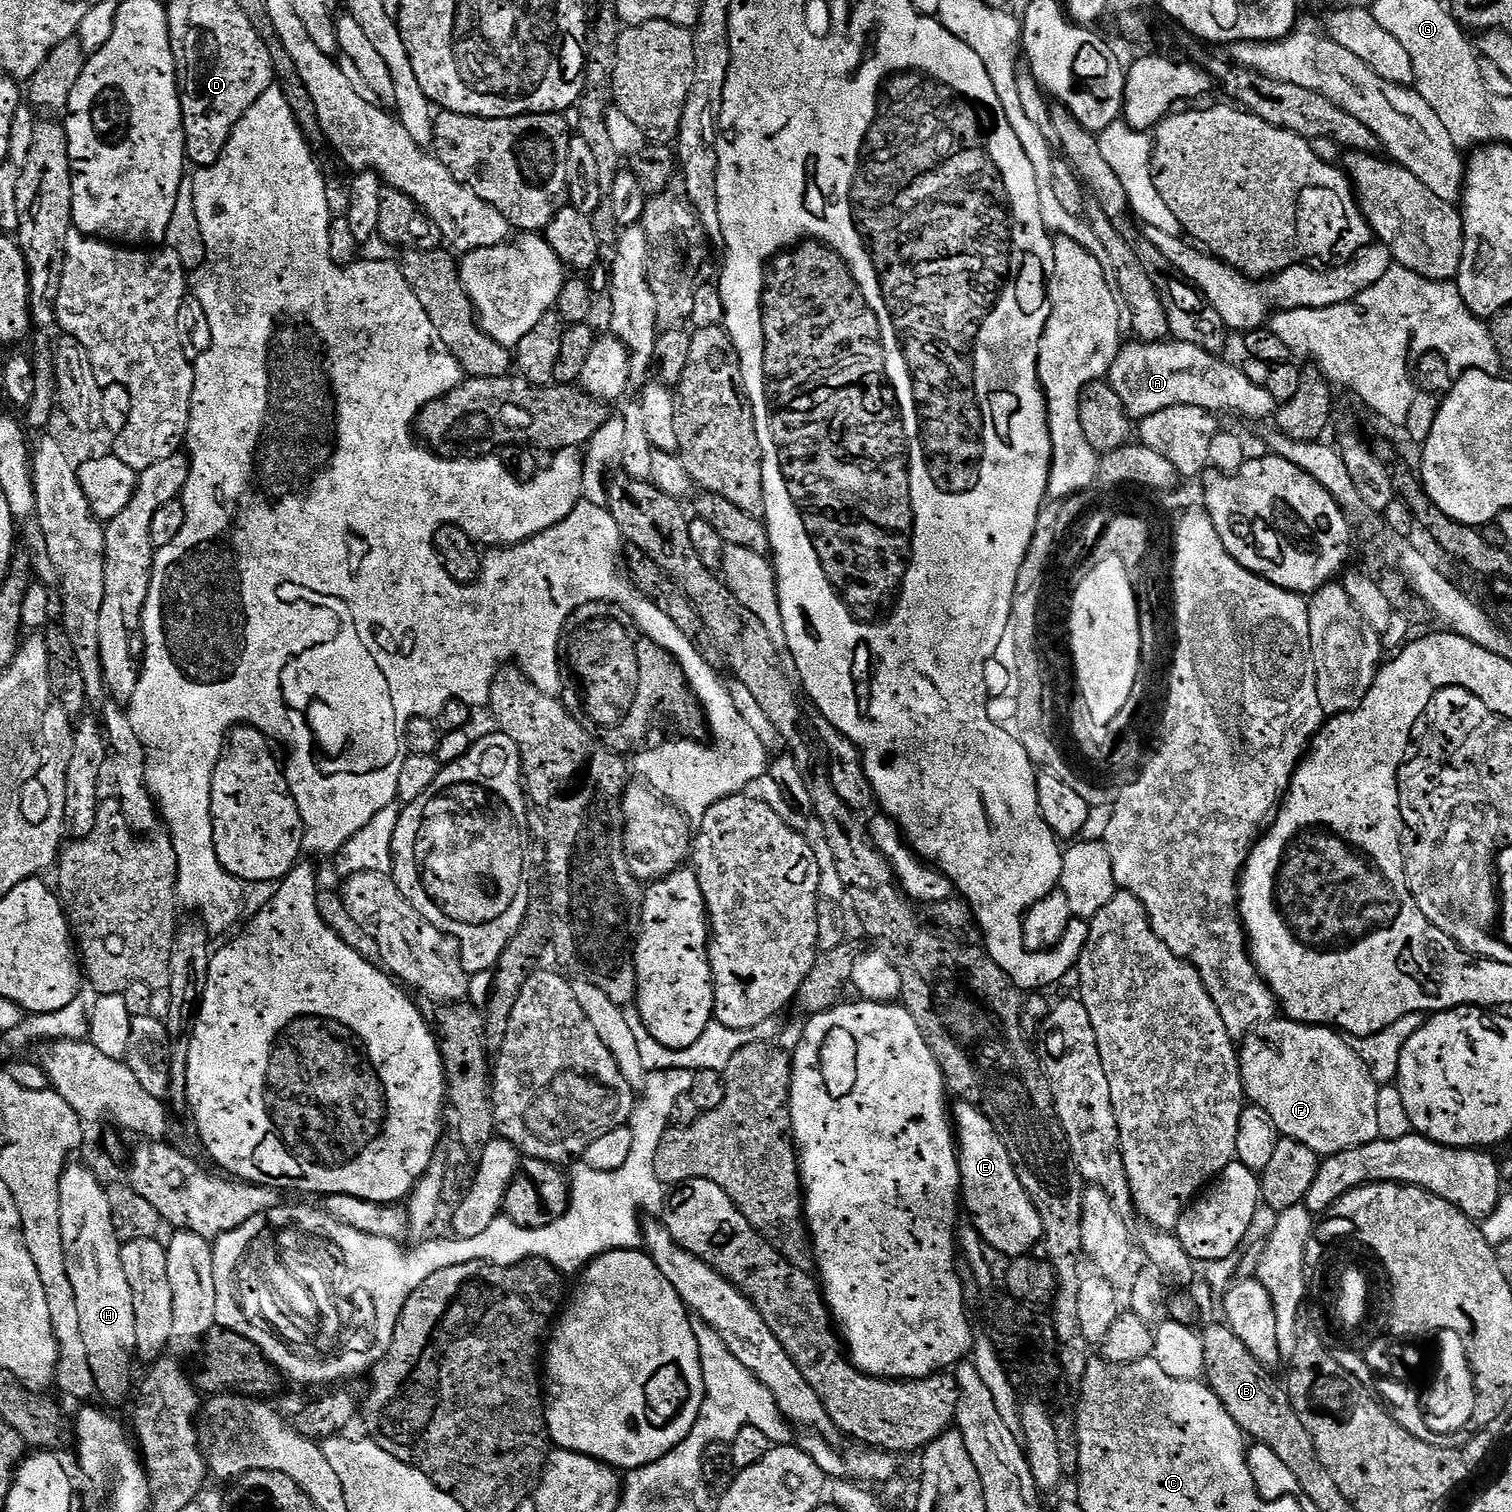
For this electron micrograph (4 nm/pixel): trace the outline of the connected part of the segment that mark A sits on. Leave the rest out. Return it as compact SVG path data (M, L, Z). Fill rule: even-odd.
M1175 338L1154 341L1152 343L1125 343L1117 352L1108 375L1107 383L1122 398L1124 411L1132 418L1143 418L1158 414L1170 406L1198 406L1213 414L1237 412L1240 416L1249 416L1252 420L1262 420L1277 411L1274 398L1262 386L1254 386L1246 378L1243 367L1227 364L1215 352L1182 342Z

